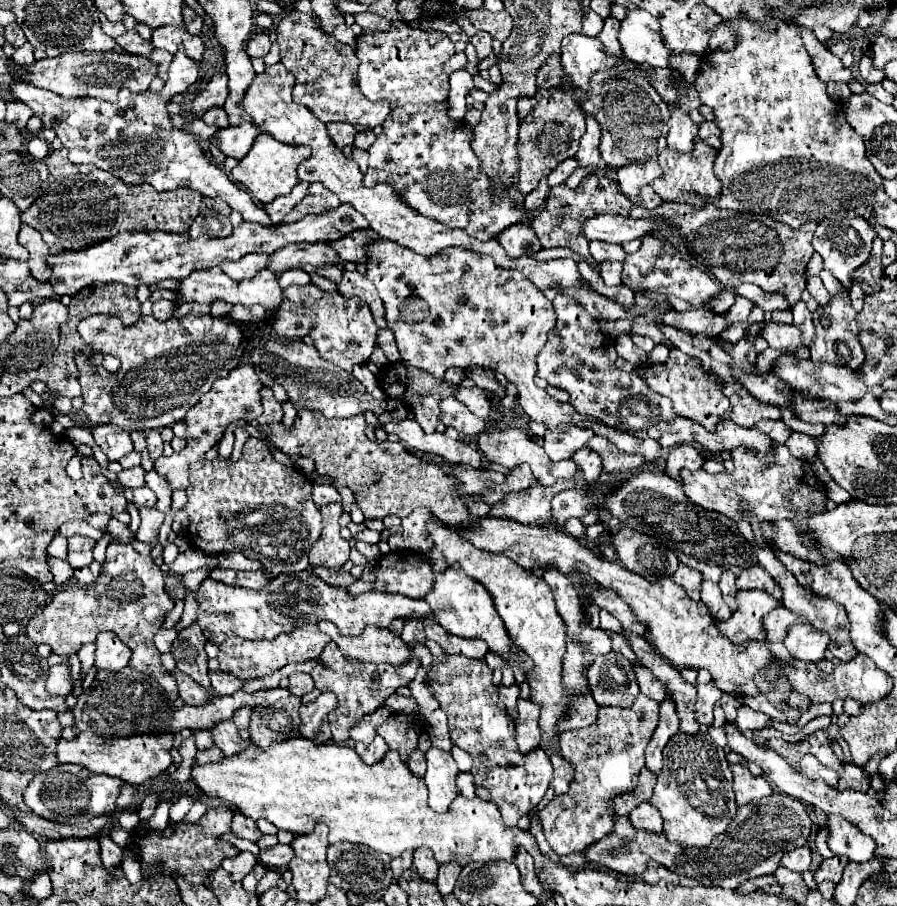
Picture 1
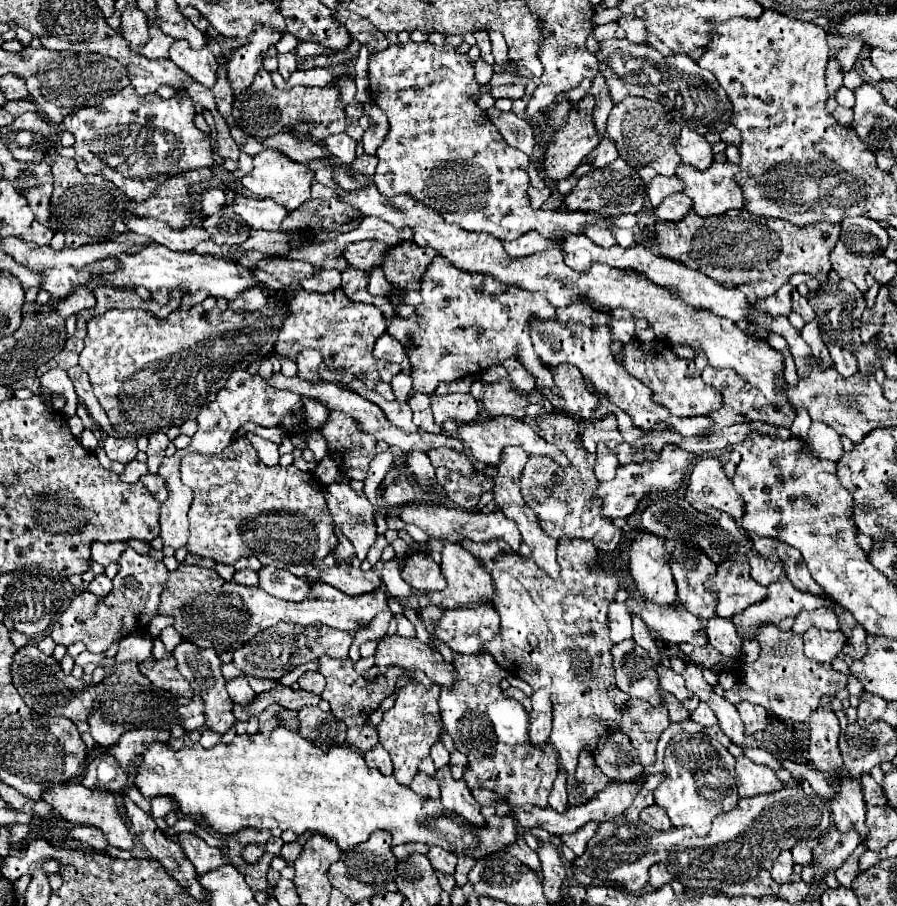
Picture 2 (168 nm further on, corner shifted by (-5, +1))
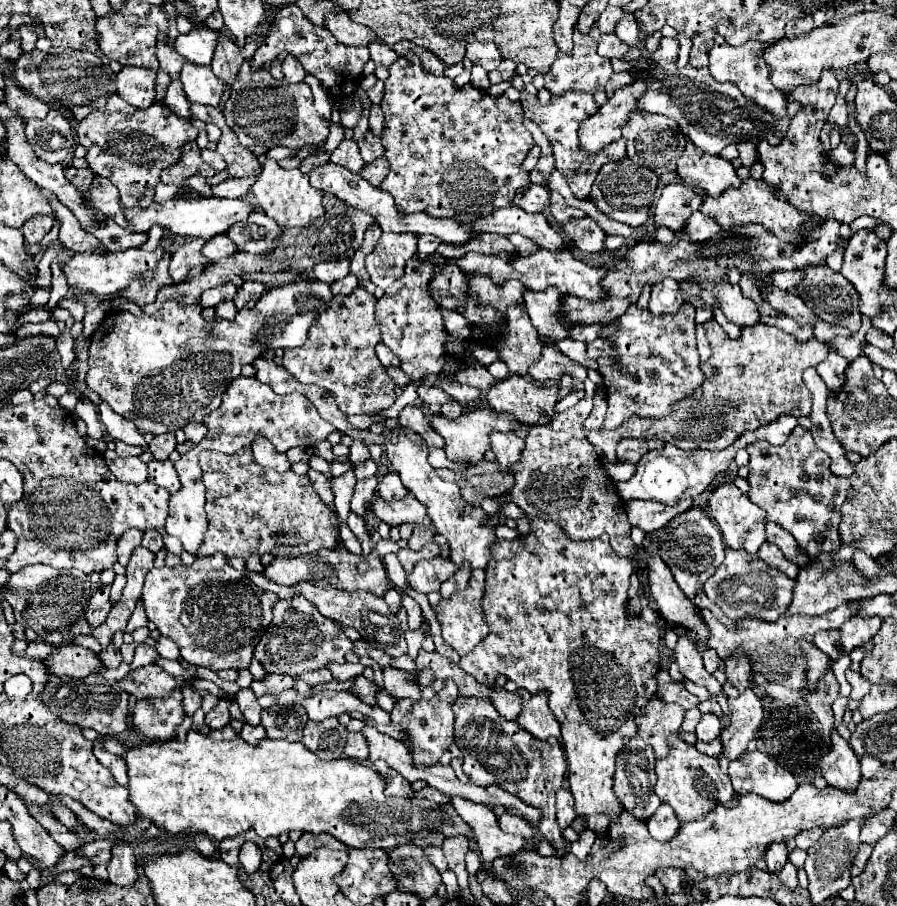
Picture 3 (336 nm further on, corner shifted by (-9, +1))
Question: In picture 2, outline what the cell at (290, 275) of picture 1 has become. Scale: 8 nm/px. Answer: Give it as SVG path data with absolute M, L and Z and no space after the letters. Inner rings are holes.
M318 271L308 279L300 281L300 287L306 291L318 291L318 293L328 293L340 287L340 271Z

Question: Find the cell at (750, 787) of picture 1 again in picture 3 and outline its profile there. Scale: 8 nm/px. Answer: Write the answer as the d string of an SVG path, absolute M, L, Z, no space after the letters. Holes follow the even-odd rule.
M746 751L728 767L732 787L738 795L756 793L774 803L786 801L798 787L794 775L760 751Z

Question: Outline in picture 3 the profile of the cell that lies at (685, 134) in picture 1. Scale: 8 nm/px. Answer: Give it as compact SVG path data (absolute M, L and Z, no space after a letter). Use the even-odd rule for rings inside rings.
M692 143L686 145L682 157L678 159L678 167L678 177L682 179L682 183L710 197L712 193L716 197L728 187L738 187L742 183L730 161L722 159L720 155L710 155Z

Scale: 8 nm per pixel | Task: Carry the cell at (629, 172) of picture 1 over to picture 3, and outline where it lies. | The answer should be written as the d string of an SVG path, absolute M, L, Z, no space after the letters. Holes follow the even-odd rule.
M672 183L662 189L660 201L654 209L654 225L682 231L694 211L700 209L702 197L684 183Z

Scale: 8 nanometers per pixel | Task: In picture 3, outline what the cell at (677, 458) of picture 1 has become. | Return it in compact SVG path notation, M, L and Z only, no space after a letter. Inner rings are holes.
M720 485L714 493L710 493L708 499L708 515L720 525L724 539L728 543L728 547L732 549L744 549L748 553L758 553L760 545L766 541L766 533L764 533L764 525L766 525L766 511L760 509L758 505L754 505L744 493L740 493L740 489L736 485Z

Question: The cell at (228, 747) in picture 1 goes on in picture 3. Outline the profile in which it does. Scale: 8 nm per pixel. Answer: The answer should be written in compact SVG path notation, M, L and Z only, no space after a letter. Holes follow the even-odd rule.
M220 699L218 707L212 709L210 713L206 713L206 721L204 723L210 729L222 729L224 725L228 725L230 723L230 713L228 713L230 703L232 703L232 699Z

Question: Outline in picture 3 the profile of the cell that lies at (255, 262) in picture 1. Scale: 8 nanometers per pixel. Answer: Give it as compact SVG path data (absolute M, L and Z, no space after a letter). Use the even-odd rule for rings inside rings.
M336 261L336 263L318 263L314 269L314 277L324 283L334 283L344 279L350 273L350 261Z

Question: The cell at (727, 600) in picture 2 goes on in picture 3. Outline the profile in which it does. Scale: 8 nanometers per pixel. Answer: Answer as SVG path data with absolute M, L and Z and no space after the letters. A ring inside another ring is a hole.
M732 551L732 553L726 553L724 563L704 583L702 589L706 597L712 603L716 603L730 619L758 617L764 621L778 621L790 607L794 583L796 579L790 579L780 569L766 565L758 555L750 555L746 551Z

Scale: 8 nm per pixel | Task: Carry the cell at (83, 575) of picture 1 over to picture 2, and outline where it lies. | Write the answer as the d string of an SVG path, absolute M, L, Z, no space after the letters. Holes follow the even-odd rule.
M106 573L96 575L96 577L88 583L88 591L94 593L94 595L100 595L100 597L104 597L110 589L112 589L112 579L110 579Z

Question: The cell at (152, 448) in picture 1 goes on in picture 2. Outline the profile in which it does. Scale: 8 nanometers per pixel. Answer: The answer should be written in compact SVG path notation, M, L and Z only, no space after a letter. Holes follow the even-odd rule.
M158 431L158 433L150 435L148 441L150 441L150 445L148 445L148 451L146 451L146 455L148 455L146 465L148 465L148 471L150 473L156 473L160 461L164 459L164 451L166 451L166 445L168 445L168 437Z

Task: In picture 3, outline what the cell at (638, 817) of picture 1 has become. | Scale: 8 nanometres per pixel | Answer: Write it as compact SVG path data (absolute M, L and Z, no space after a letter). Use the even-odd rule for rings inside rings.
M660 805L660 809L646 821L646 827L654 839L670 841L678 833L680 821L676 819L676 813L670 809L670 805Z

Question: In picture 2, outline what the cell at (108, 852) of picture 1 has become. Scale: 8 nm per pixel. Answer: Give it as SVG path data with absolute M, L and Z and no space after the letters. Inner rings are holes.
M76 825L76 827L72 829L72 835L74 835L74 839L86 843L86 845L92 847L92 849L96 849L98 845L100 845L100 849L106 849L106 847L110 845L110 843L106 841L104 833L102 833L100 829L90 827L90 825Z

